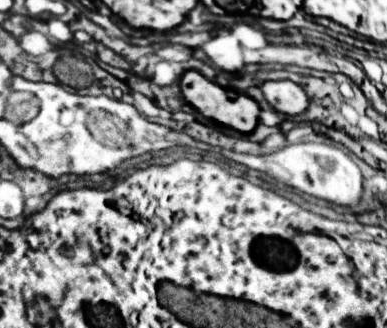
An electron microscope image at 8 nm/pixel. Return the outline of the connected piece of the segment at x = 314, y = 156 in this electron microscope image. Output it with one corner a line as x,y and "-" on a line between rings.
323,143
289,145
271,155
245,155
245,167
267,173
269,177
273,177
301,193
307,193
317,199
323,199
323,201
329,201
335,205
343,205
343,207
355,207
363,195
363,175
359,171
359,167
341,149
323,145

